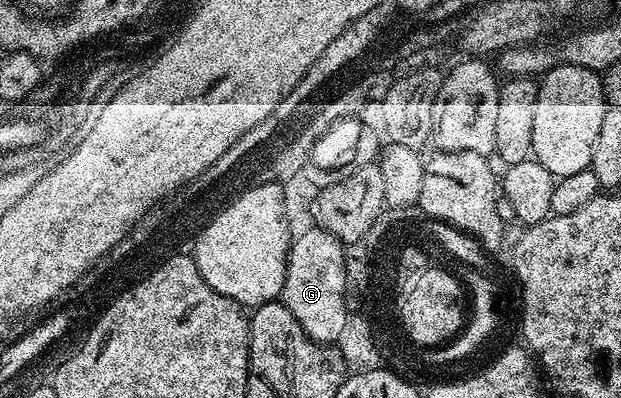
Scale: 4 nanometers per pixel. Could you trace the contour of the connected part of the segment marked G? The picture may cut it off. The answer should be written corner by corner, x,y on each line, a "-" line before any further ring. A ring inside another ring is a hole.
310,226
307,232
293,237
290,254
286,257
286,277
280,302
292,310
312,340
336,342
336,332
341,332
336,318
347,317
344,286
346,255
342,241
317,226
-
330,310
336,310
336,316
332,316

